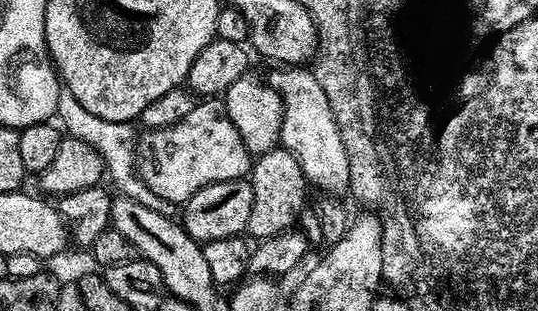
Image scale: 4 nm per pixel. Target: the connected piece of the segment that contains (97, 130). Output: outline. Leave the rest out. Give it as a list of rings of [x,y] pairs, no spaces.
[[[65,86],[61,87],[58,92],[55,117],[69,137],[84,140],[85,143],[92,144],[100,152],[107,177],[111,178],[115,186],[113,189],[121,197],[133,200],[136,204],[161,215],[173,217],[177,213],[177,203],[156,196],[138,178],[136,173],[136,130],[133,130],[135,127],[131,123],[104,120],[103,117],[94,116],[76,100],[76,96],[73,96]]]

